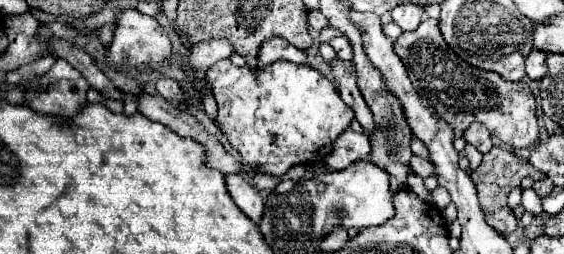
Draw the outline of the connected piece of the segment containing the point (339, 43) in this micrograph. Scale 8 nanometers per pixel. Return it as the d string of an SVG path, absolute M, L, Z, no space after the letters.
M343 35L341 37L335 37L329 43L335 49L335 53L337 53L339 59L347 59L349 61L353 57L353 51L351 51L351 45L349 45L349 39L347 37L343 37Z

